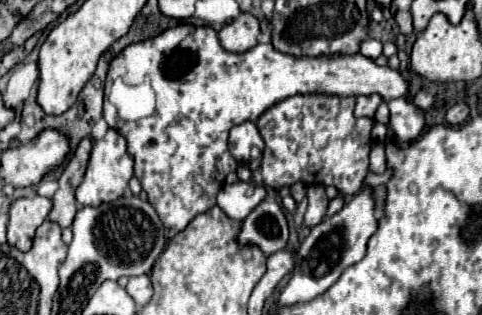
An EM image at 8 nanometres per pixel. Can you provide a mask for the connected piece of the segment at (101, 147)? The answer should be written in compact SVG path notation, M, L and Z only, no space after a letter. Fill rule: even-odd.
M109 129L103 139L93 143L93 151L89 157L85 179L77 187L77 193L75 193L77 203L81 207L85 207L85 205L99 207L101 203L111 203L124 195L131 177L133 177L133 157L127 151L127 141L115 129Z

